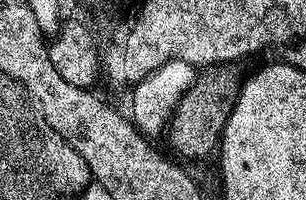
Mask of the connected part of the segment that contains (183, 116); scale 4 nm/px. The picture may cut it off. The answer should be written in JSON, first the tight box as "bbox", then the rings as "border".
{"bbox":[169,63,245,161],"border":[[[235,63],[208,65],[196,76],[189,91],[183,93],[175,115],[169,122],[171,145],[180,153],[180,158],[192,157],[193,160],[199,161],[218,150],[225,123],[237,103],[239,92],[243,89],[245,73],[239,68]]]}

